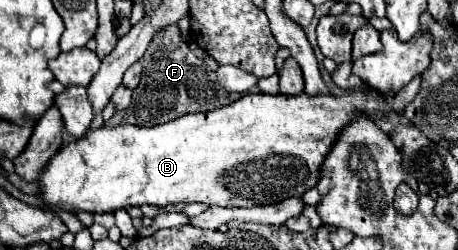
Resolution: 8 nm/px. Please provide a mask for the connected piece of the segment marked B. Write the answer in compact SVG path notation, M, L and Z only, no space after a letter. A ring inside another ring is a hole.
M346 91L342 95L266 95L246 93L238 101L208 111L178 117L156 127L100 127L88 131L76 143L60 149L40 175L40 197L58 209L82 209L88 213L108 213L126 205L204 203L218 207L256 207L280 203L288 197L300 197L318 183L318 167L330 151L330 143L338 139L338 131L350 123L350 115L386 117L380 101L366 97L364 91Z

